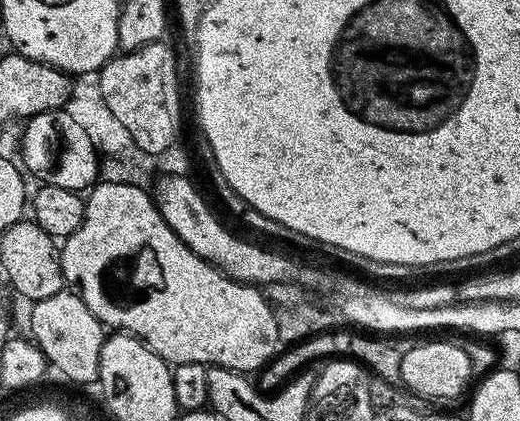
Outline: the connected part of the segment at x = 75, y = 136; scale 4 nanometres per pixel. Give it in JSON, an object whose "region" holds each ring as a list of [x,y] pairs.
{"region":[[[65,108],[37,113],[25,125],[21,164],[29,176],[31,173],[35,177],[35,182],[86,191],[99,180],[100,153],[87,132],[66,114]]]}

